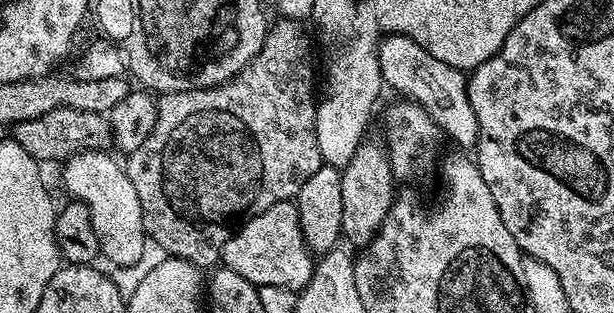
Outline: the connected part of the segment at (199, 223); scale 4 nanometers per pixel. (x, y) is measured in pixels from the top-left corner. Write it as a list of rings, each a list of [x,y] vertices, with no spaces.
[[[279,20],[267,32],[267,39],[255,59],[245,67],[238,76],[230,78],[222,86],[214,86],[208,90],[186,90],[164,94],[158,99],[159,119],[145,144],[137,148],[125,162],[125,169],[129,180],[133,180],[133,188],[137,188],[137,200],[141,200],[143,213],[143,229],[148,238],[157,240],[165,248],[165,252],[172,258],[183,258],[200,268],[214,267],[220,261],[223,246],[235,233],[236,223],[227,222],[234,214],[243,214],[244,219],[254,214],[265,212],[273,208],[278,202],[289,202],[299,193],[301,184],[317,172],[319,166],[324,165],[321,148],[317,148],[317,132],[315,131],[315,108],[317,105],[317,90],[315,94],[315,58],[311,55],[311,42],[298,21]]]

